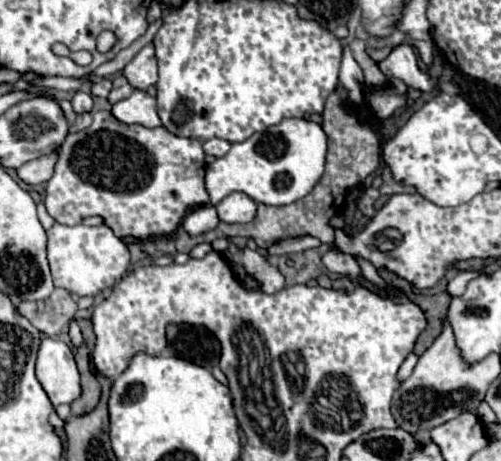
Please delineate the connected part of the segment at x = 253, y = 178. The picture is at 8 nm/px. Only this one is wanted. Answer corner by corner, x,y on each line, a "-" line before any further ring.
288,118
264,132
256,132
240,144
232,144
226,156
216,158
206,168
206,192
214,206
228,196
228,192
246,192
254,202
286,206
304,198
320,182
320,176
324,174
324,158
324,130
316,122

